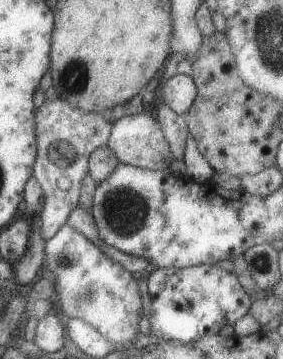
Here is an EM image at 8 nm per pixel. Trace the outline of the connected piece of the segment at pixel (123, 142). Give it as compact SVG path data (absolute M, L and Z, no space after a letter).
M143 112L114 121L106 144L114 152L119 163L147 170L167 171L168 165L173 160L159 123Z

